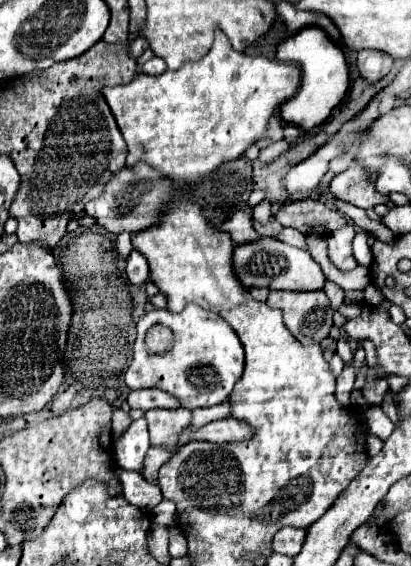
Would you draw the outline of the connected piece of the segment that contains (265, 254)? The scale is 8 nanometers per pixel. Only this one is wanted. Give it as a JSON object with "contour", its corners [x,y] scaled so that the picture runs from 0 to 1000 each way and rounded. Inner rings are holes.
{"contour":[[[640,419],[620,429],[577,433],[567,447],[567,468],[582,496],[611,507],[650,507],[684,514],[781,514],[791,504],[791,486],[781,472],[762,461],[762,454],[727,436],[693,433],[664,419]]]}

